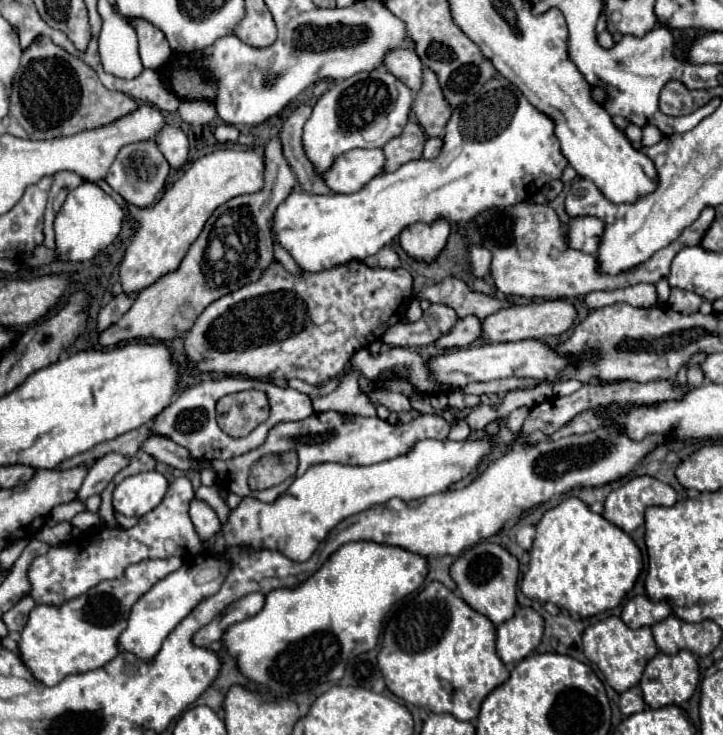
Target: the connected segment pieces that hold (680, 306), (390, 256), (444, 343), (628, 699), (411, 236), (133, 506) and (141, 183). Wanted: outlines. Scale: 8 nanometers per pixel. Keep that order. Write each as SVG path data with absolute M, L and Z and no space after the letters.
M672 289L668 305L672 309L676 309L678 313L696 313L702 305L702 297L692 293L692 291L684 291L684 289Z
M382 247L376 255L368 257L364 261L368 267L386 267L386 269L396 269L400 267L400 257L392 247Z
M468 315L460 319L450 333L440 337L436 341L438 347L450 349L450 347L468 347L482 335L482 321L476 315Z
M632 687L632 689L628 689L626 693L620 695L620 711L622 711L624 715L638 713L638 711L642 711L644 707L646 707L646 703L644 703L644 699L642 699L640 687Z
M436 219L434 223L412 223L402 229L400 245L402 249L420 261L432 261L444 249L450 233L450 223L446 219Z
M146 471L126 477L112 495L114 511L126 517L142 517L150 513L168 489L168 481L158 471Z
M136 141L136 143L128 143L128 145L124 145L120 149L116 161L110 167L106 183L118 195L122 195L122 199L128 201L130 205L148 207L148 205L152 205L156 201L158 193L164 189L168 171L170 171L170 165L164 159L164 155L160 153L156 141Z

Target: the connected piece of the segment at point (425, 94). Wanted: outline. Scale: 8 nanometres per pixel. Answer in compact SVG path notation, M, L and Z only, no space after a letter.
M424 69L422 73L422 87L414 97L412 113L428 137L440 137L444 133L444 127L452 115L452 107L444 99L438 77L432 73L432 69Z

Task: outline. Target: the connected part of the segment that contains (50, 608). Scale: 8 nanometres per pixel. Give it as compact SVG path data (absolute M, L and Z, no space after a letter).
M180 557L146 559L128 565L120 579L106 579L84 595L62 605L36 605L18 639L18 655L42 685L56 685L66 675L100 669L118 653L118 637L124 631L132 605L166 575L180 569Z

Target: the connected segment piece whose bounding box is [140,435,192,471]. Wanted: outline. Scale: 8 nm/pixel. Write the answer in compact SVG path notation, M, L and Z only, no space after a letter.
M152 435L148 437L142 447L140 447L144 453L148 453L150 457L154 457L156 461L160 463L166 463L170 467L176 467L176 469L182 469L182 471L188 471L188 465L190 465L190 453L188 449L176 445L172 439L168 437L162 437L162 435Z

